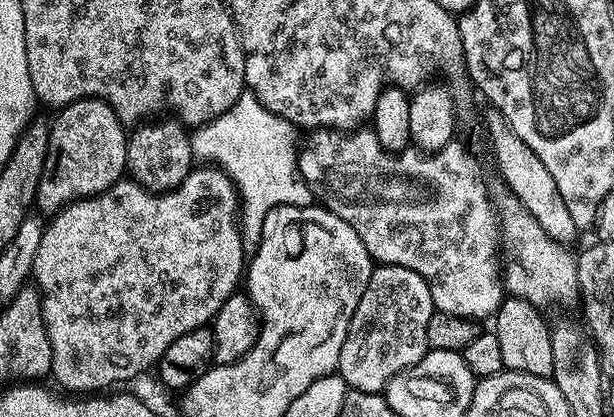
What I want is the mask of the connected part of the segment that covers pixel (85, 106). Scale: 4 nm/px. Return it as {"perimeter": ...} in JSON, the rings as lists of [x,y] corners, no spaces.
{"perimeter":[[[82,98],[56,114],[59,115],[50,119],[49,152],[35,197],[35,206],[43,216],[54,216],[69,204],[105,192],[124,177],[127,169],[128,131],[117,112],[102,98]]]}

